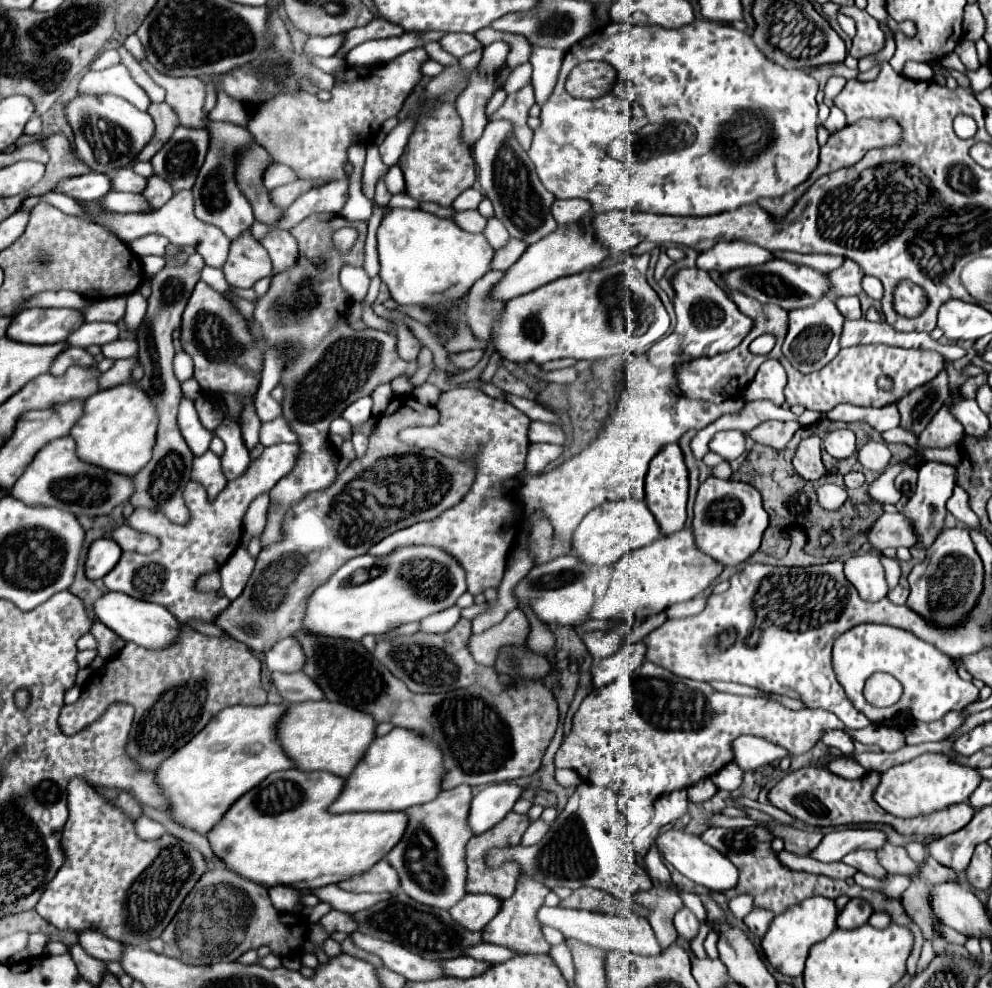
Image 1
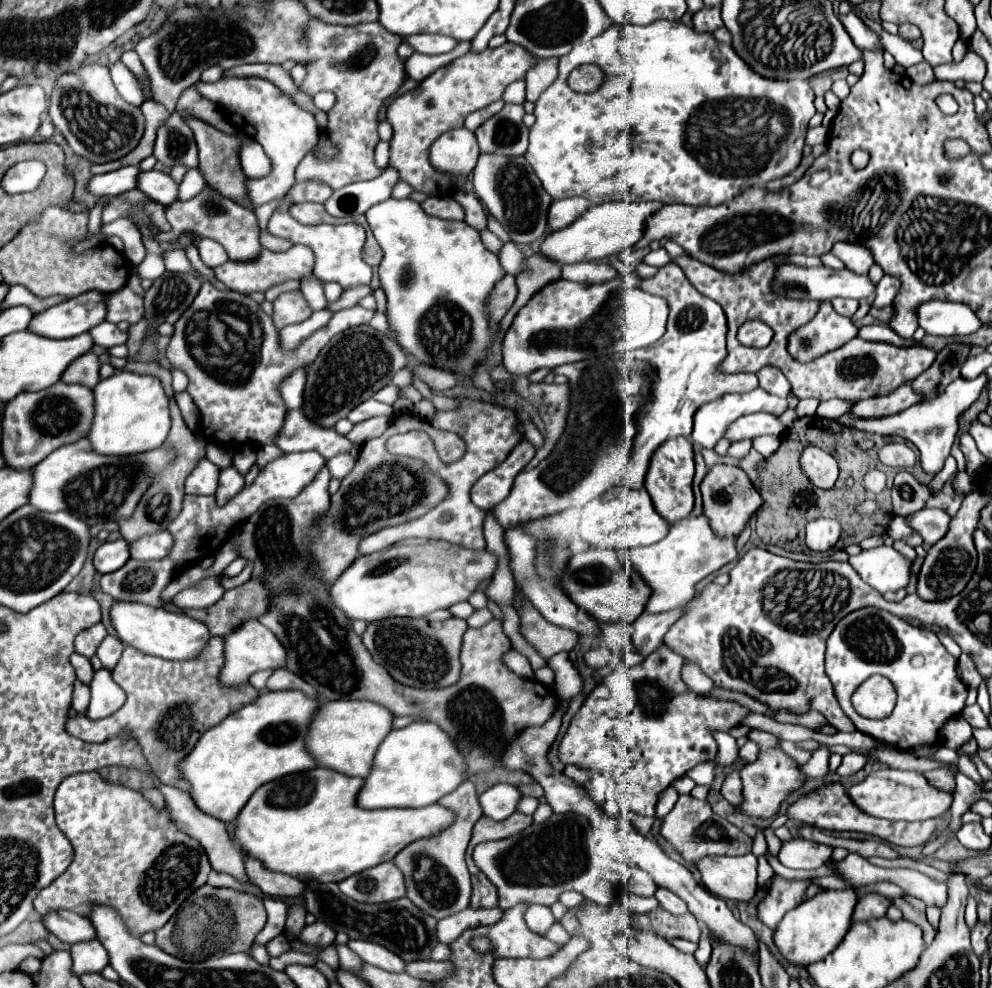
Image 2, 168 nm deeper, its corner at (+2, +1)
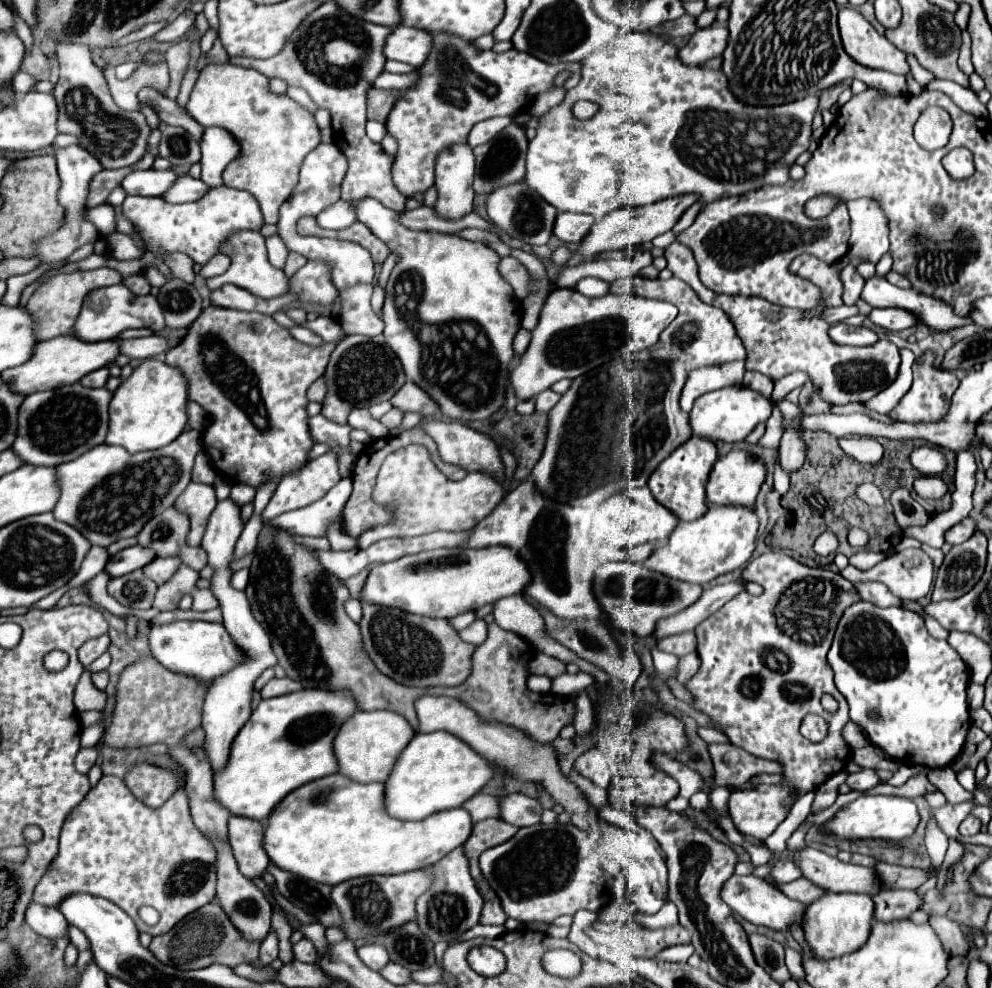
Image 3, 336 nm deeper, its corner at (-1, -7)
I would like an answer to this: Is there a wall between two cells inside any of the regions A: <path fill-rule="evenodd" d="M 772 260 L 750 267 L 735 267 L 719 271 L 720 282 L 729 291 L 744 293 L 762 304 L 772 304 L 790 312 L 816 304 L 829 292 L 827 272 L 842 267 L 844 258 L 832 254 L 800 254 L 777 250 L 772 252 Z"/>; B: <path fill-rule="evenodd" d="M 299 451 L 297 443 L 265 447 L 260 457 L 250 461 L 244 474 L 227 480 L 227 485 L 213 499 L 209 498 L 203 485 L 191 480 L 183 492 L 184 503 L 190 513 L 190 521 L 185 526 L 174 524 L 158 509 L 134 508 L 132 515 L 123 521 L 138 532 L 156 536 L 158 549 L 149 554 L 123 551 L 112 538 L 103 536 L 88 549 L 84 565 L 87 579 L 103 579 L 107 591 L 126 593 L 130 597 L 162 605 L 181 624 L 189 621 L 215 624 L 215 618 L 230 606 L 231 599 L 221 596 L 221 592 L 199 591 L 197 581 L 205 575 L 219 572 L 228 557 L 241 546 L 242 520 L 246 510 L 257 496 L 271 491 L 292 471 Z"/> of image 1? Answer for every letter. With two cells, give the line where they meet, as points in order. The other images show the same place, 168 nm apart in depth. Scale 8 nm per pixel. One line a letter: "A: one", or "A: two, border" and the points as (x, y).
A: two, border (773, 258), (776, 257), (789, 262), (804, 264), (826, 274)
B: two, border (122, 550), (119, 559), (103, 578)

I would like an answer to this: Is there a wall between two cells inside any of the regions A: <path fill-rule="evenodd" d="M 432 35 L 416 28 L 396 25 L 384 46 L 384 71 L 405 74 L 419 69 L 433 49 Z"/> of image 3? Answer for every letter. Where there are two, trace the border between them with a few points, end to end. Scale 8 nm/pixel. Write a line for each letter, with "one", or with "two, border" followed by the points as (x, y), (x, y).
A: two, border (386, 59), (403, 61), (416, 68)

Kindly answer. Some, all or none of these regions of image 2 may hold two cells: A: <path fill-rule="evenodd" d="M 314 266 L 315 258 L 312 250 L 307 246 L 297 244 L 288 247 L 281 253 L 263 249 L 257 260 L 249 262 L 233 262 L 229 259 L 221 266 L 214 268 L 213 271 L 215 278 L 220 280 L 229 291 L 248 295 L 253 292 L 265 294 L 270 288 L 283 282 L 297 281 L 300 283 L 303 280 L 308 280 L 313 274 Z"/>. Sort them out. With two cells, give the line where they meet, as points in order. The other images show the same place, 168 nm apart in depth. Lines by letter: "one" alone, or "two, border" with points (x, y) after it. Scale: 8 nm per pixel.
A: one

